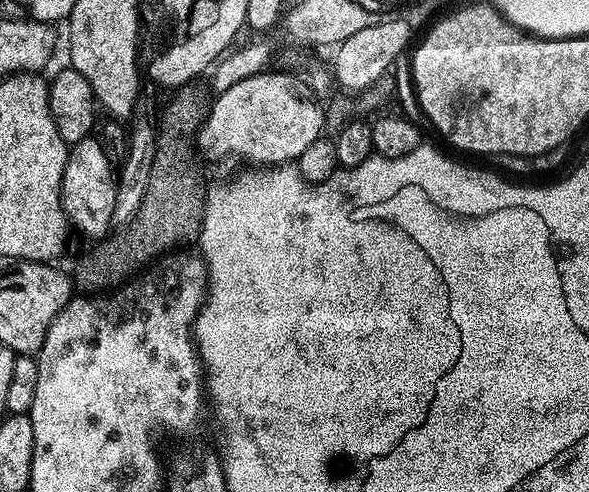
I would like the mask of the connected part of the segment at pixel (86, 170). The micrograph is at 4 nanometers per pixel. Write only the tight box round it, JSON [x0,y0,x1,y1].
[62,139,119,234]

